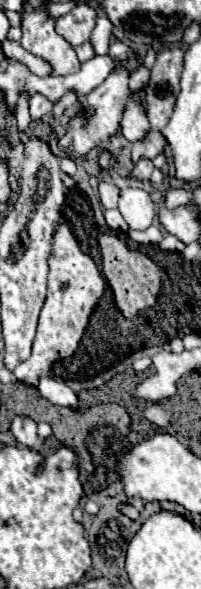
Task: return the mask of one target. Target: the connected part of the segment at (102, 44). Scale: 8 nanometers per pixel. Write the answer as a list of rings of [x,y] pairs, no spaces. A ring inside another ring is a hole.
[[[100,17],[100,19],[96,21],[96,27],[94,27],[92,37],[90,37],[90,43],[94,45],[94,51],[96,51],[98,55],[106,55],[106,53],[108,53],[112,29],[114,29],[114,25],[110,23],[108,17]]]

